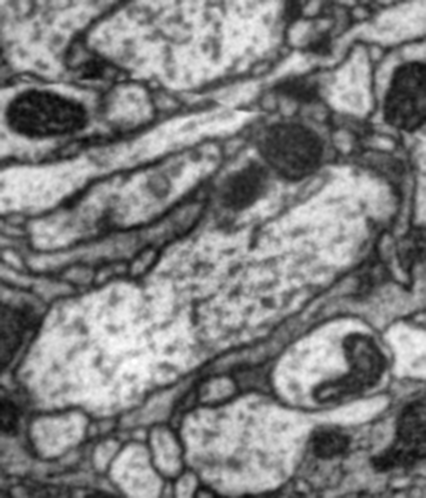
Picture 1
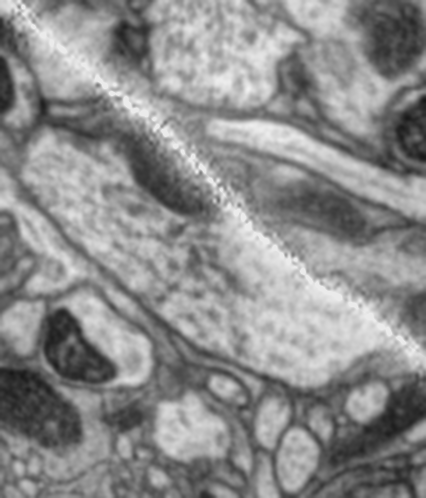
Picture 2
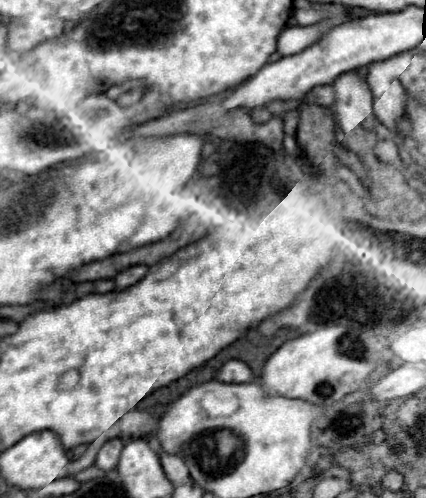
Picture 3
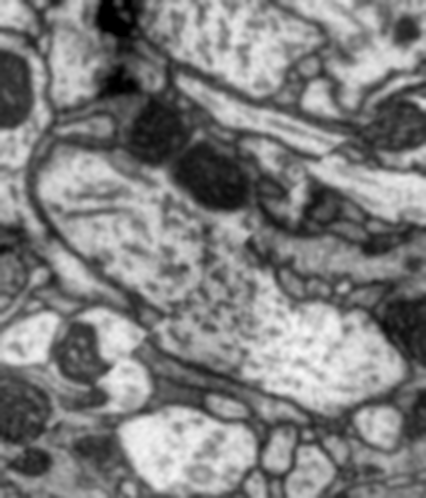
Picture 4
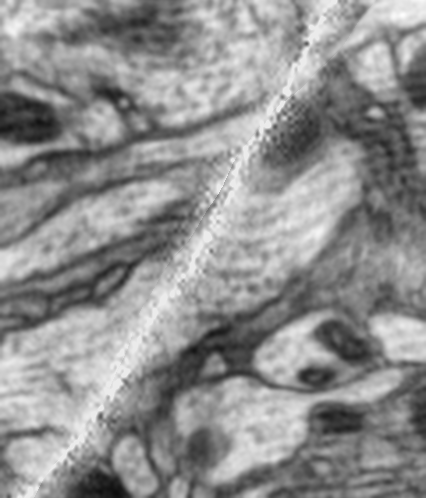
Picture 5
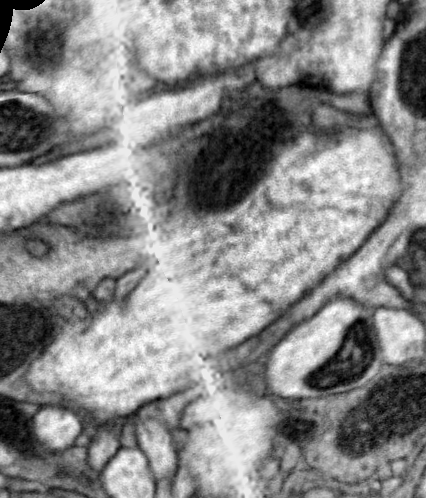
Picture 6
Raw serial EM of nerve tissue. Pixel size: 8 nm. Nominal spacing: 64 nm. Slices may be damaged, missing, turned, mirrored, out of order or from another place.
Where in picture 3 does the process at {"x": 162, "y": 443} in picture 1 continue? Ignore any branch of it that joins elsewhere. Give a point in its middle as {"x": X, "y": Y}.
{"x": 177, "y": 472}

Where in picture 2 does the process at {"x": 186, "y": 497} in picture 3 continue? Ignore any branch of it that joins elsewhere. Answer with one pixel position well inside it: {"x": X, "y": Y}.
{"x": 240, "y": 455}

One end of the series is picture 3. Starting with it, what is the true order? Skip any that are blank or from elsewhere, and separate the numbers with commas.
3, 5, 1, 4, 6, 2

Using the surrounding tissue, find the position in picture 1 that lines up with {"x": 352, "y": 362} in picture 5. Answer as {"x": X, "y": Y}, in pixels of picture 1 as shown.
{"x": 359, "y": 378}

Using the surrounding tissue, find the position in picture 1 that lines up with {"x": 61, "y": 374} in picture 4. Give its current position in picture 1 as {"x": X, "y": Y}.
{"x": 382, "y": 386}

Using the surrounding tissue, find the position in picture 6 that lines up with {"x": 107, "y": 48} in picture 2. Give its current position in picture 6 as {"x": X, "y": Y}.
{"x": 326, "y": 8}

